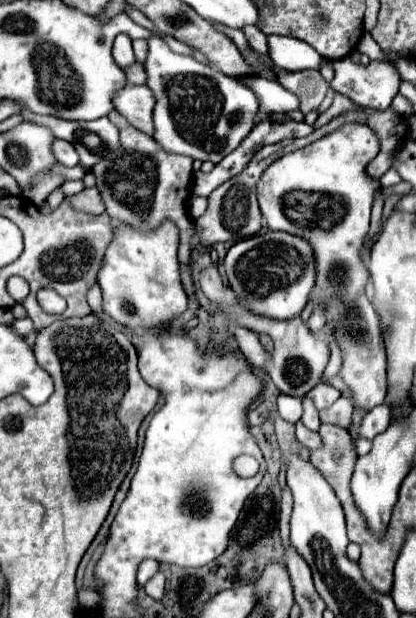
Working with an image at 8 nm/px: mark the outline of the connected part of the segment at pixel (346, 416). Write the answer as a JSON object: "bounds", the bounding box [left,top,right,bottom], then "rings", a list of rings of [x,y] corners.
{"bounds":[319,397,353,429],"rings":[[[341,397],[329,409],[323,409],[319,413],[319,417],[321,417],[321,423],[333,423],[333,425],[339,425],[339,427],[347,429],[349,423],[351,423],[351,413],[353,413],[351,401]]]}

